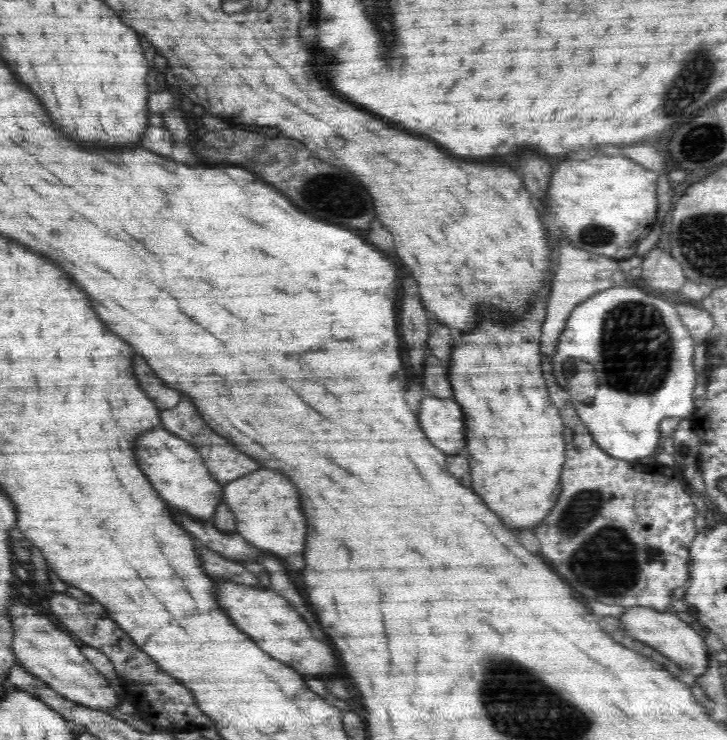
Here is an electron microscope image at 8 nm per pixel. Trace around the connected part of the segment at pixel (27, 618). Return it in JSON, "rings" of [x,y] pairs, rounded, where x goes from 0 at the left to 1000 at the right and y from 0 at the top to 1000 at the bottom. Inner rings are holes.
{"rings":[[[19,814],[19,819],[14,822],[14,832],[17,876],[25,897],[99,949],[140,964],[150,965],[162,959],[162,941],[150,926],[150,919],[110,881],[110,873],[105,873],[94,855],[80,851],[63,832],[50,830],[41,819],[30,819],[28,814]]]}

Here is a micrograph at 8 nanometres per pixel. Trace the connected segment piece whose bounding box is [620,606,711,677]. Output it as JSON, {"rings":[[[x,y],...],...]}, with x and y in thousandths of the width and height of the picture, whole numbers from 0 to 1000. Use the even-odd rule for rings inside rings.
{"rings":[[[861,819],[861,827],[853,836],[853,843],[860,857],[901,876],[924,895],[930,895],[938,905],[957,915],[968,911],[978,895],[967,858],[955,851],[949,839],[926,824],[905,826],[887,819]]]}

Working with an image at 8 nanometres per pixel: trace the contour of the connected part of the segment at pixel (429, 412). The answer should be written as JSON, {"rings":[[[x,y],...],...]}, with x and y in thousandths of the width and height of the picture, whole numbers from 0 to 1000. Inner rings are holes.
{"rings":[[[586,535],[575,568],[591,597],[613,614],[630,614],[630,608],[641,605],[641,578],[630,543]]]}

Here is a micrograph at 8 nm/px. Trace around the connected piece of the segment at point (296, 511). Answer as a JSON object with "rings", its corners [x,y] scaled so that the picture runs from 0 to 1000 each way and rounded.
{"rings":[[[355,635],[316,651],[308,659],[307,670],[325,699],[326,720],[347,738],[388,754],[402,749],[415,751],[421,735],[421,700],[413,689],[410,662],[404,662],[404,654],[396,646],[377,635]]]}

